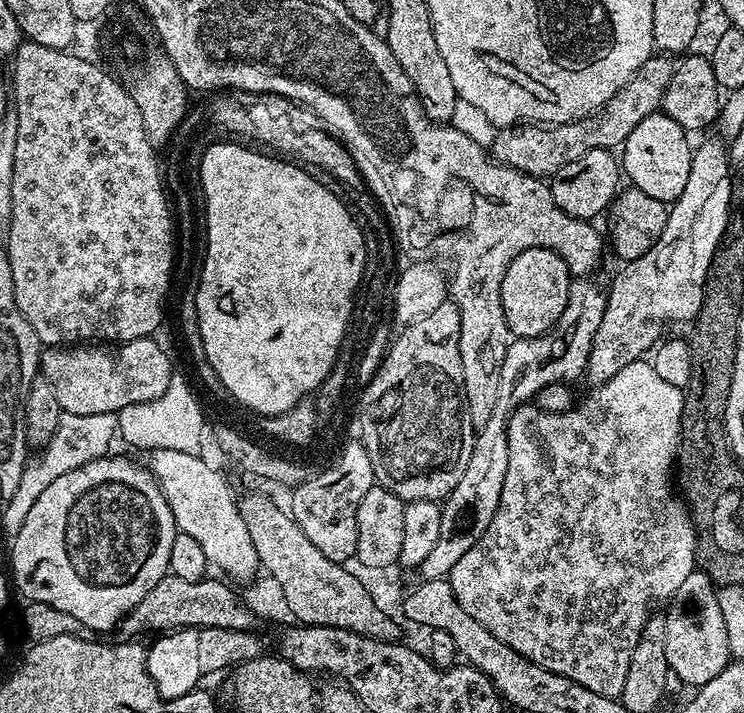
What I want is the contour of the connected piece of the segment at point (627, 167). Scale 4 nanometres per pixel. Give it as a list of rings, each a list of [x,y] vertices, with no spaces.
[[[662,110],[642,118],[642,122],[634,126],[630,138],[626,138],[622,149],[622,172],[627,183],[642,190],[642,194],[650,194],[650,198],[658,198],[662,203],[671,205],[682,194],[686,177],[690,174],[694,148],[691,143],[688,145],[688,140],[689,133]]]

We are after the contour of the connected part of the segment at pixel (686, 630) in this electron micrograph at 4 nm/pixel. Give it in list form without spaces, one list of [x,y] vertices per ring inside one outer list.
[[[701,570],[694,571],[682,586],[678,586],[674,599],[667,605],[666,662],[669,672],[678,674],[685,686],[699,686],[718,678],[728,663],[726,621],[718,607],[718,588]]]

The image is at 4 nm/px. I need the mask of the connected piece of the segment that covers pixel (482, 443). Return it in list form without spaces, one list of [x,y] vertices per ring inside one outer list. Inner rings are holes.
[[[596,278],[573,279],[566,310],[554,322],[550,330],[541,336],[521,336],[513,339],[506,350],[506,358],[502,361],[502,379],[498,382],[498,402],[494,402],[493,413],[477,431],[477,438],[465,457],[462,477],[454,486],[451,494],[441,503],[441,529],[434,550],[421,562],[418,574],[423,580],[445,579],[458,559],[462,558],[476,544],[476,539],[483,532],[481,525],[470,530],[459,528],[462,516],[476,505],[477,512],[482,515],[483,525],[490,523],[501,498],[502,483],[505,481],[506,469],[509,466],[509,418],[514,409],[531,401],[546,386],[573,382],[585,375],[590,350],[594,342],[594,334],[598,334],[598,326],[602,326],[602,318],[609,311],[609,293],[599,284]]]

